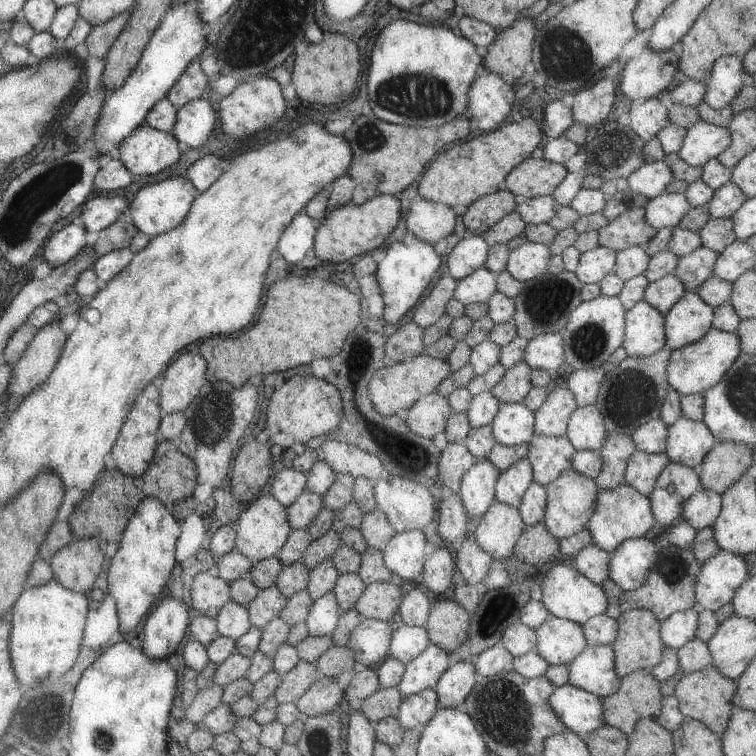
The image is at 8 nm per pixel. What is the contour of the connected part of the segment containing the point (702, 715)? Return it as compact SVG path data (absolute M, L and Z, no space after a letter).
M710 664L701 670L682 675L675 683L672 695L678 702L679 712L685 718L684 722L697 720L719 736L725 730L725 725L729 720L733 708L731 704L733 694L735 694L735 682L721 676L721 673Z

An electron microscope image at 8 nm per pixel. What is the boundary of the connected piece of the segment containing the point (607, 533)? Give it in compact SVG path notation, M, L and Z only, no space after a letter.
M617 484L611 490L597 489L597 500L586 529L591 534L591 543L605 552L612 553L624 540L642 537L655 524L648 497L634 491L633 488Z

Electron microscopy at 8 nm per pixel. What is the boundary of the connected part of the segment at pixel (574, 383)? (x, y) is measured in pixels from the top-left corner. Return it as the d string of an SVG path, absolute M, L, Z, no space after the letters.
M601 367L577 369L564 379L562 385L571 391L577 407L593 405L603 382L604 370Z

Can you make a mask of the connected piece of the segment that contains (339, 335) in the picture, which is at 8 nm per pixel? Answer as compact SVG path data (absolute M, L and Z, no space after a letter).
M288 276L269 285L259 316L253 326L231 336L205 338L199 346L201 358L206 362L205 381L225 381L239 388L247 378L257 374L281 372L294 366L309 364L315 358L331 358L337 354L348 334L359 324L361 311L359 297L346 288L318 278Z

